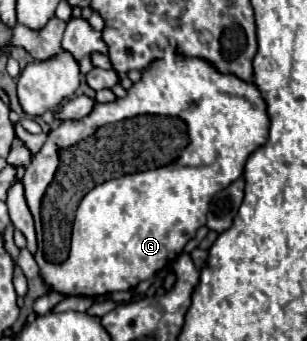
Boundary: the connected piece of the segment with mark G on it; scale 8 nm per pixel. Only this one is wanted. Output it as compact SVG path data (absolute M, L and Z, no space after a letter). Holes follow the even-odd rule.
M173 44L167 46L165 54L159 58L159 60L153 60L143 72L141 72L141 78L139 82L135 82L129 90L127 90L127 96L125 98L117 98L113 102L105 102L105 104L99 104L95 106L95 110L81 118L81 120L67 120L67 122L61 122L55 130L49 132L45 144L43 144L39 154L31 160L31 164L27 166L25 170L25 176L23 176L23 188L25 188L25 200L27 200L27 206L35 218L35 228L37 228L37 243L38 249L35 254L35 260L39 264L39 270L41 270L41 278L45 280L45 284L53 290L53 292L61 292L65 296L73 296L73 294L79 294L79 296L105 296L109 292L121 292L121 290L131 290L133 286L137 286L141 280L149 280L157 274L157 270L161 270L161 266L167 266L171 264L183 250L183 246L195 236L197 228L205 226L205 214L207 214L207 208L209 208L209 202L211 198L223 190L227 184L235 182L241 174L243 174L243 166L249 158L249 154L253 150L257 150L261 144L265 144L267 140L267 132L269 132L269 114L267 114L267 102L263 100L259 88L253 84L253 82L245 82L245 80L239 80L237 76L231 76L231 74L223 74L223 72L215 72L215 68L211 68L211 64L207 64L207 60L199 60L199 58L193 58L193 56L183 56ZM83 140L83 156L89 158L89 168L97 168L97 176L95 176L95 188L91 188L85 198L81 200L79 208L77 208L77 214L75 214L75 222L73 222L73 234L71 234L71 252L69 252L69 258L67 262L59 262L59 264L53 264L47 260L45 252L43 252L43 231L41 214L39 214L39 208L41 208L41 198L47 190L47 186L51 184L55 172L57 172L57 166L59 166L59 148L67 148L67 146L73 146L77 142Z

